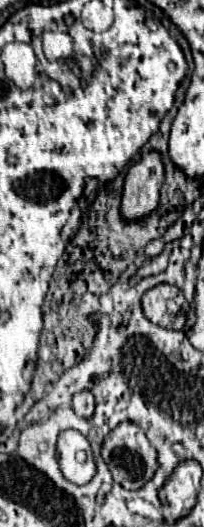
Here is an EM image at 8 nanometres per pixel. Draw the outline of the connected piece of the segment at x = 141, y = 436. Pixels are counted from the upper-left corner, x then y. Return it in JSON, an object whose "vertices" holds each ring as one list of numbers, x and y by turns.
{"vertices":[[129,420,117,424,105,436,101,456,103,456,105,464,109,466,109,470,113,474,113,480,119,482,127,490,139,490,153,476,153,472,157,468,157,452,155,452,155,448,149,444,145,432,135,422,129,422]]}

